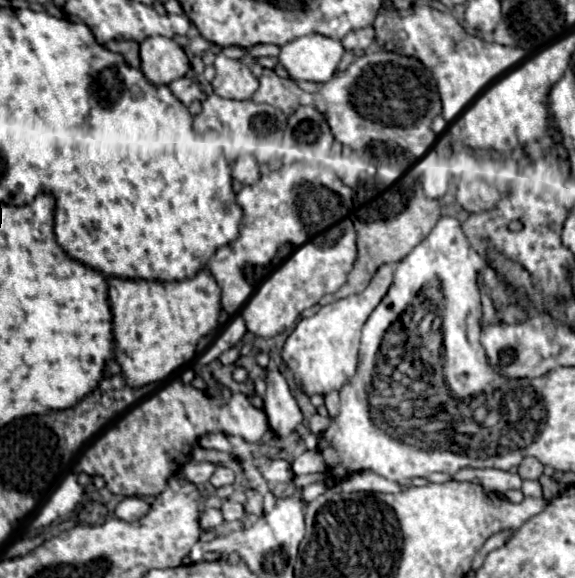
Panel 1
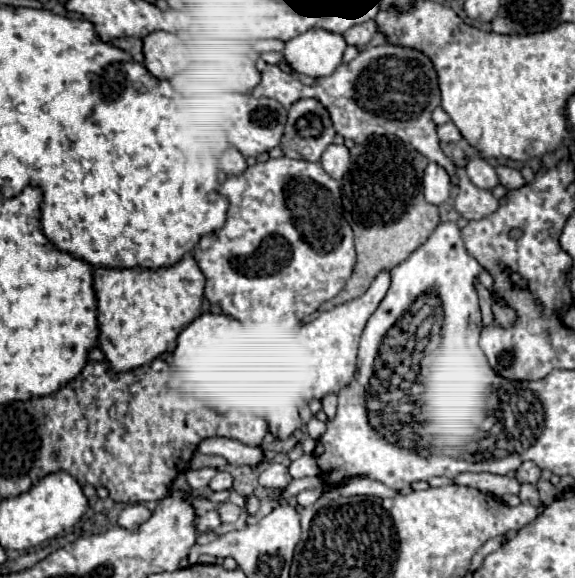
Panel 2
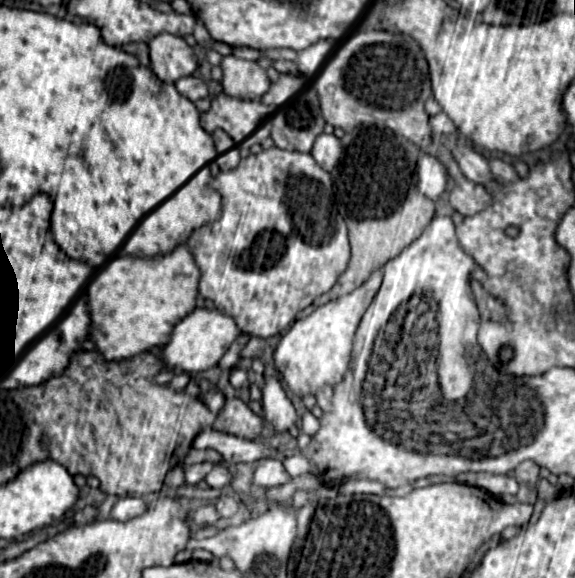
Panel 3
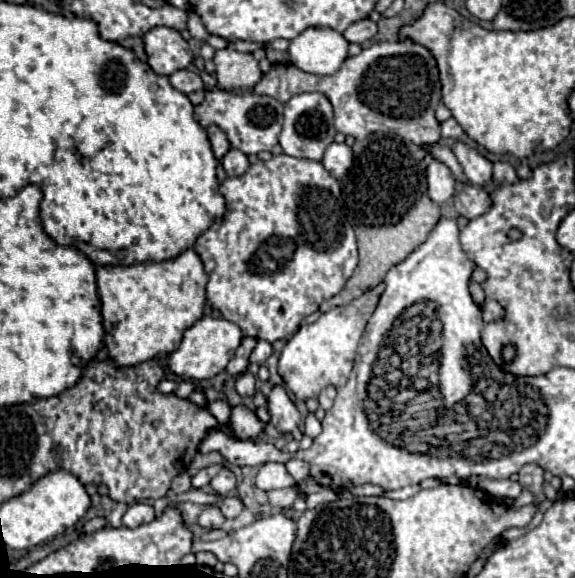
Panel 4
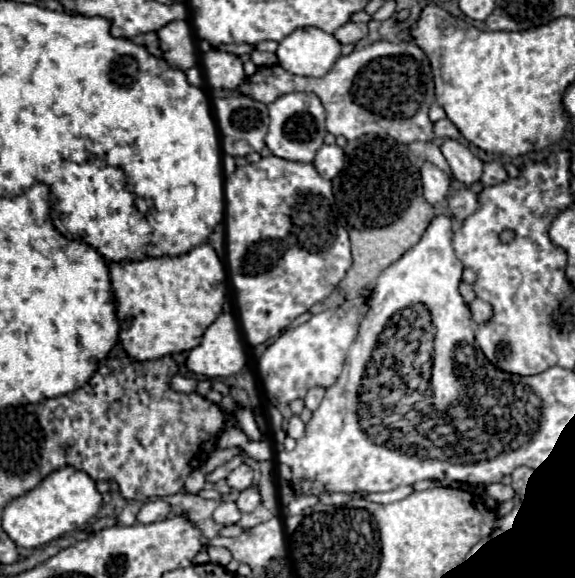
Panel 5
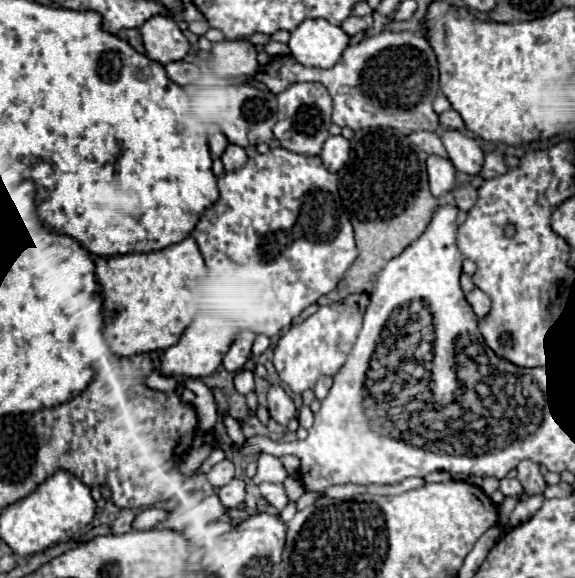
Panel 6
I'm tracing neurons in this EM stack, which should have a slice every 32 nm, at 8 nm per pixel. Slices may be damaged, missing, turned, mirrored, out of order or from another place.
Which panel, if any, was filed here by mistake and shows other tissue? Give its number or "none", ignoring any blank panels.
none

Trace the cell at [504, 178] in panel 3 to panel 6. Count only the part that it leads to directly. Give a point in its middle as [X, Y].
[494, 165]

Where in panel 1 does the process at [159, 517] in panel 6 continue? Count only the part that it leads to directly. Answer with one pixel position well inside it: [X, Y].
[130, 509]

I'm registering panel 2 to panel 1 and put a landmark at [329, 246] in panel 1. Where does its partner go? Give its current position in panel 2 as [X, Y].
[328, 251]

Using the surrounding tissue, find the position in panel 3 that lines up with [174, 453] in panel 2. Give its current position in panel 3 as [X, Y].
[167, 447]

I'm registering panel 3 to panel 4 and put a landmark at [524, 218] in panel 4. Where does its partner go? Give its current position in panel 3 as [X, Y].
[521, 215]

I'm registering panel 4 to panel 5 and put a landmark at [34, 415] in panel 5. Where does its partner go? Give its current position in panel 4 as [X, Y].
[26, 417]

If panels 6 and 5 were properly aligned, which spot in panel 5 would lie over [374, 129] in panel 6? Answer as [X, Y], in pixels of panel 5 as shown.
[370, 137]

